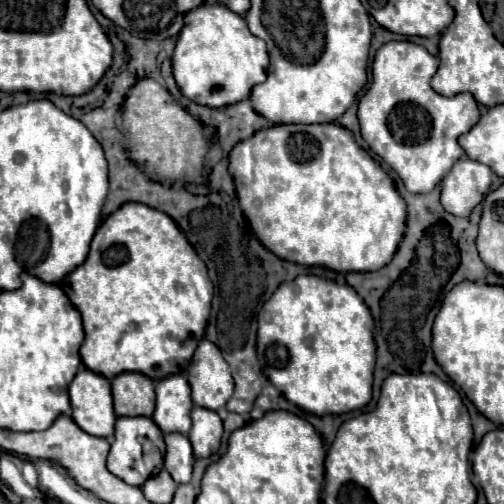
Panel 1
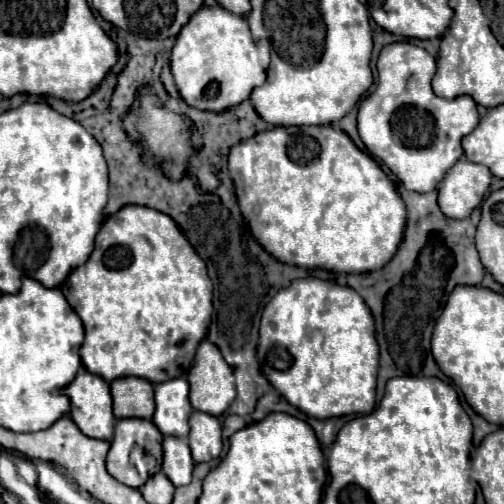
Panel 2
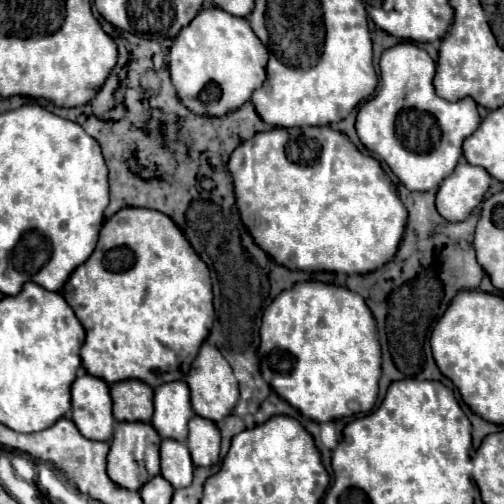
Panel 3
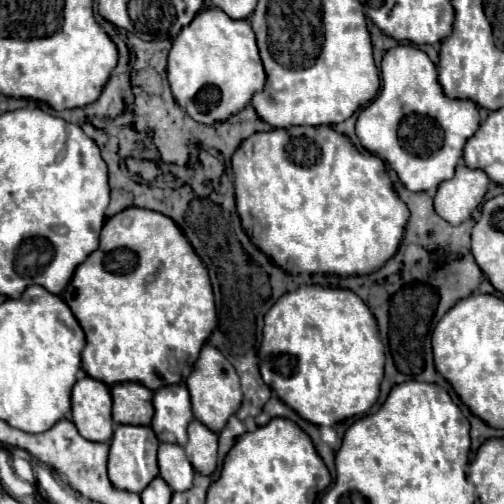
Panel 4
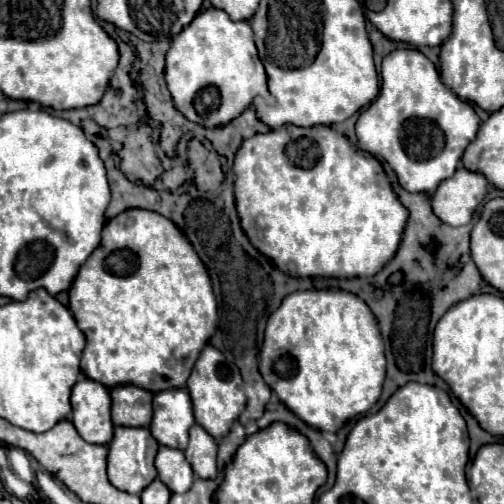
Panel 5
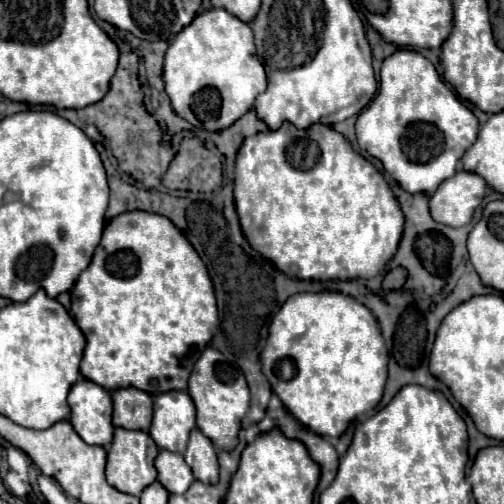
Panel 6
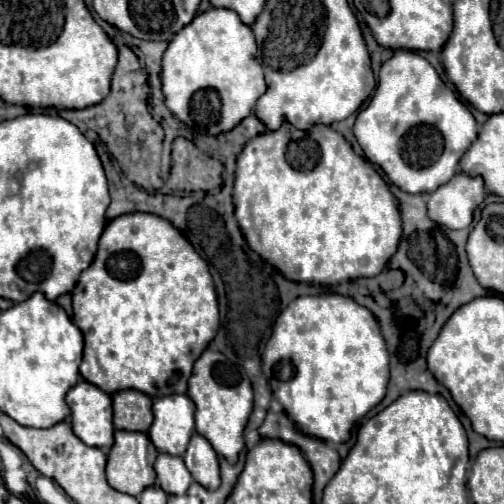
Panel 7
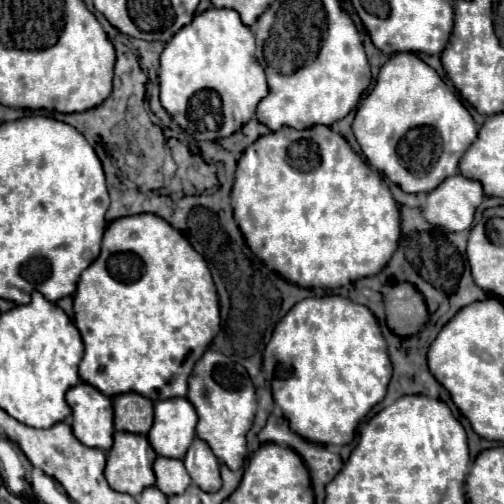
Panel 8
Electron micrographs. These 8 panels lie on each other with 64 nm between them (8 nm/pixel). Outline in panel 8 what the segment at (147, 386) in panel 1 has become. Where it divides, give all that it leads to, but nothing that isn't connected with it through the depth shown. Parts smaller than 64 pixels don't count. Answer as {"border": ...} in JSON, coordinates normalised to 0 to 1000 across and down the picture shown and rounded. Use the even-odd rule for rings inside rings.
{"border":[[[270,778],[226,786],[226,845],[230,853],[290,865],[302,845],[302,798]]]}

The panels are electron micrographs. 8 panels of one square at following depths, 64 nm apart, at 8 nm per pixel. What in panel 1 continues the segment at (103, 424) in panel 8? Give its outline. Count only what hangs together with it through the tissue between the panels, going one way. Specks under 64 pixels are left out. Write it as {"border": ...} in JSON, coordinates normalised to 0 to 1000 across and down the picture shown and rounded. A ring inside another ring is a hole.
{"border":[[[163,730],[139,758],[135,786],[143,829],[171,861],[198,869],[222,865],[230,821],[222,810],[218,758],[206,746]]]}

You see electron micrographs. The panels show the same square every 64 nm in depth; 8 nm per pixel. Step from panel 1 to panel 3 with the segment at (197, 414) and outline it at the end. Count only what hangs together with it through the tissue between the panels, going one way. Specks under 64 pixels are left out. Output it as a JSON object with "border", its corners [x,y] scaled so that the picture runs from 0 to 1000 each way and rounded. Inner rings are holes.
{"border":[[[385,825],[373,841],[373,853],[373,893],[381,897],[385,925],[425,925],[437,897],[437,857],[429,841],[409,829]]]}

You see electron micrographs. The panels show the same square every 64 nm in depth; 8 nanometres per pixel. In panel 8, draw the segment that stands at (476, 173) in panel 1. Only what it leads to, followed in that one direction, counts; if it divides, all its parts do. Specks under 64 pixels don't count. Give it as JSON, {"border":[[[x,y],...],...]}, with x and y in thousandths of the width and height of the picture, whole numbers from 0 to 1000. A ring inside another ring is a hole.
{"border":[[[905,345],[849,385],[837,425],[853,444],[893,460],[917,460],[937,448],[940,421],[956,397],[956,365]]]}

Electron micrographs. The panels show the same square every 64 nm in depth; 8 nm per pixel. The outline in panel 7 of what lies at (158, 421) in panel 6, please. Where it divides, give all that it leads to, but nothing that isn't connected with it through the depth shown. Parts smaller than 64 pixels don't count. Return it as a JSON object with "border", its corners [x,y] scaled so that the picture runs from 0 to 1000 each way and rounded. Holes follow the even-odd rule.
{"border":[[[369,782],[310,790],[304,800],[306,835],[294,857],[313,897],[361,905],[373,873],[385,861],[385,802]]]}

